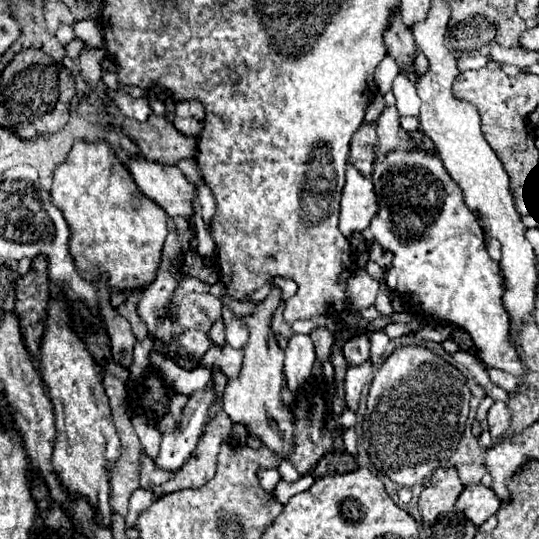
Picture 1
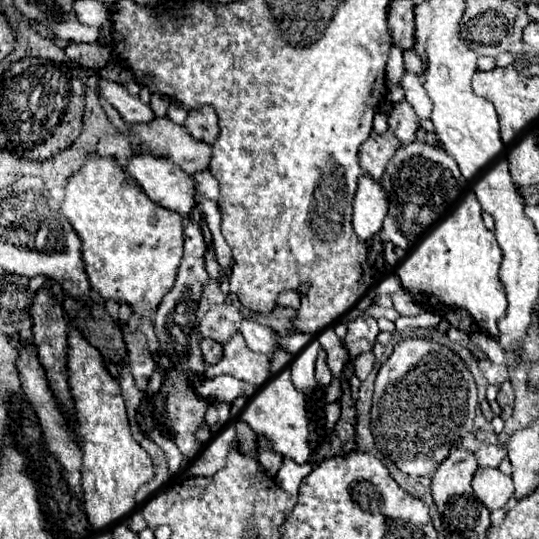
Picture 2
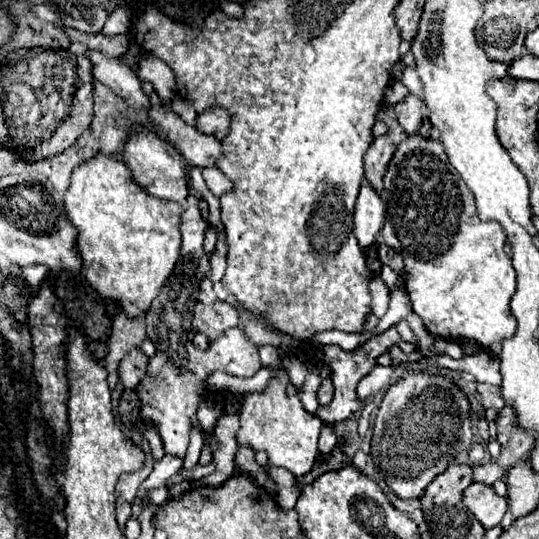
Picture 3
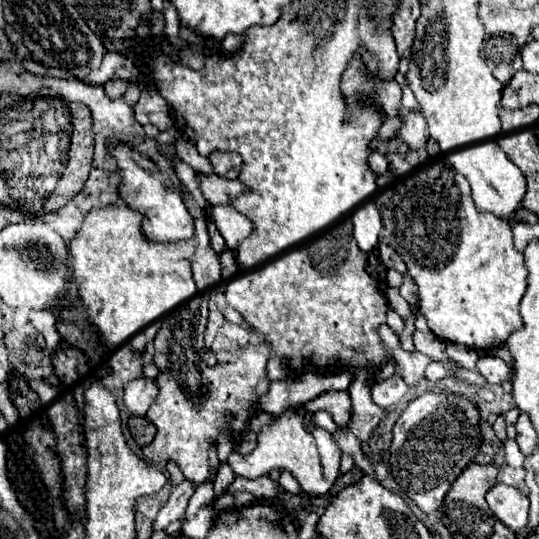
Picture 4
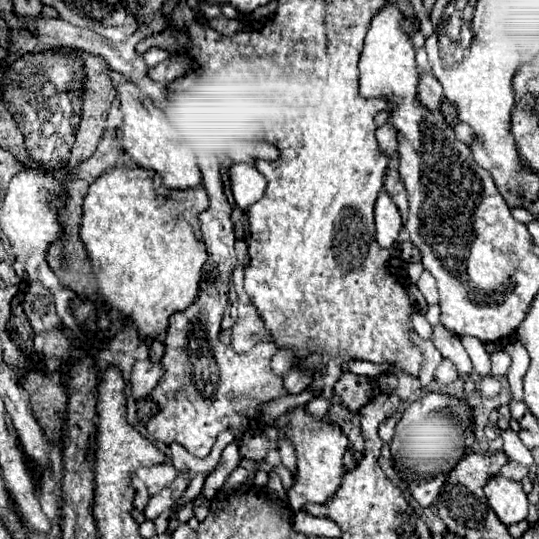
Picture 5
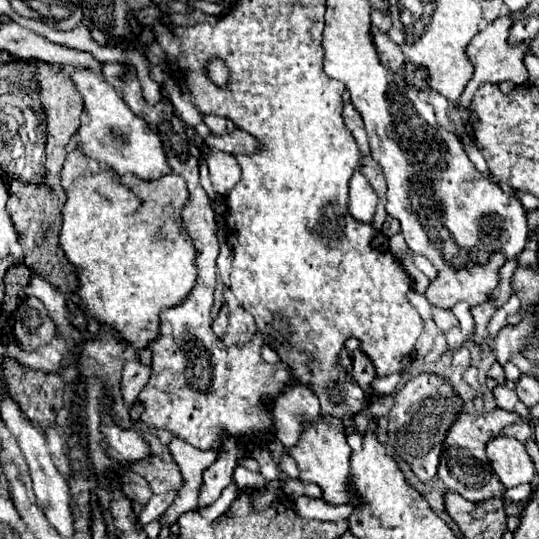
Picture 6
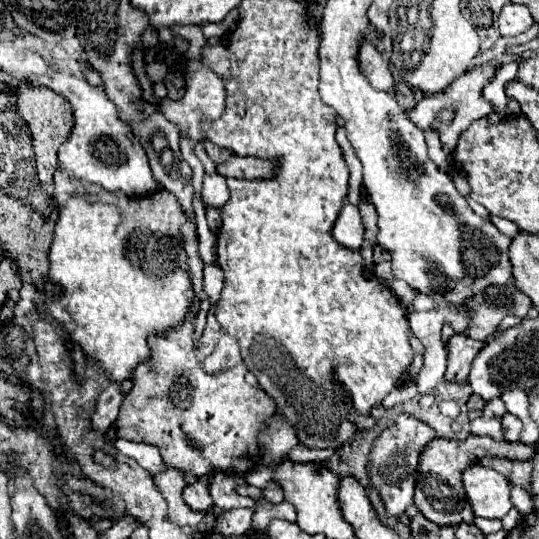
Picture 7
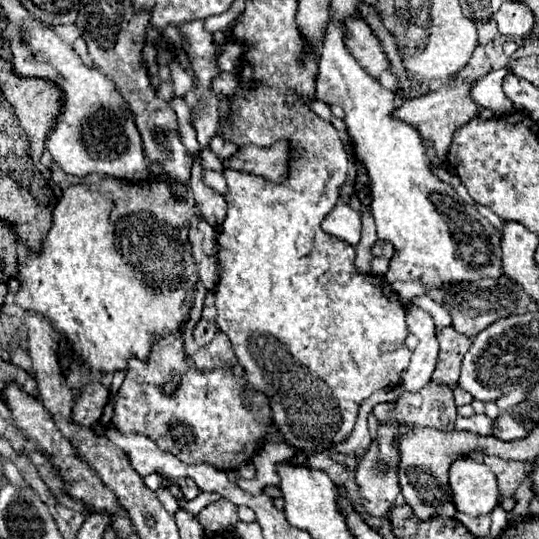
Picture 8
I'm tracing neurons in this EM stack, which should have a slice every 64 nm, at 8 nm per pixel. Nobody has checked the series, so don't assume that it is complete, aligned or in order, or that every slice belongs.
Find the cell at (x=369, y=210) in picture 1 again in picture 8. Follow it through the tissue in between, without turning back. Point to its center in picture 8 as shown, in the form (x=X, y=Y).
(x=344, y=223)

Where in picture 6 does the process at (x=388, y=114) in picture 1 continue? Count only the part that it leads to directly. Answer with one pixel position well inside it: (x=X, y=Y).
(x=390, y=54)

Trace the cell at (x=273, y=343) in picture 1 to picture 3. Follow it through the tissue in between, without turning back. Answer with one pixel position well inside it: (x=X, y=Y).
(x=274, y=421)

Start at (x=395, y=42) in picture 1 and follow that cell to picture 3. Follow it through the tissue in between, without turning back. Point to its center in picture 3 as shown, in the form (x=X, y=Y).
(x=408, y=14)

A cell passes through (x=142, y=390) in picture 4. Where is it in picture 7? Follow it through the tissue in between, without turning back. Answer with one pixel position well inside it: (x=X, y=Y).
(x=109, y=403)

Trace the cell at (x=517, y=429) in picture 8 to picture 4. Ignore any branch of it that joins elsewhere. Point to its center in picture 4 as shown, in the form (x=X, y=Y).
(x=527, y=438)

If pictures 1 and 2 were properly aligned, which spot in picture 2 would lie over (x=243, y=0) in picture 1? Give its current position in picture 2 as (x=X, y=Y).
(x=249, y=0)

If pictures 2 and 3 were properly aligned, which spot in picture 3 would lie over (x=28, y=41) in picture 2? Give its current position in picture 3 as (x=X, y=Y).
(x=43, y=27)

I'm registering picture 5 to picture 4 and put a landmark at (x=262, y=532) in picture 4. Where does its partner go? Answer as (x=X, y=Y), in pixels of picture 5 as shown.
(x=262, y=510)

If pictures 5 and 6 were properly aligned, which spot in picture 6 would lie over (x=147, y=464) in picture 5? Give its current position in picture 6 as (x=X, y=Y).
(x=150, y=459)

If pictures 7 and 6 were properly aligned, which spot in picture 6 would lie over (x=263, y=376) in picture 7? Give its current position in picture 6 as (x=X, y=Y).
(x=280, y=355)

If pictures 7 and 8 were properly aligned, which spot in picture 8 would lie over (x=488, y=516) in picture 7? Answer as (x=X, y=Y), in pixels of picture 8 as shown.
(x=478, y=512)

